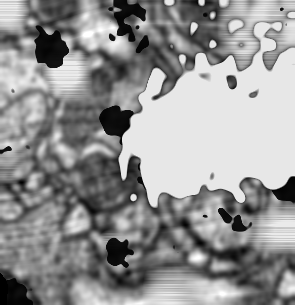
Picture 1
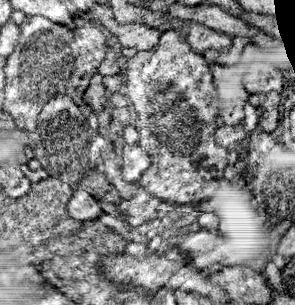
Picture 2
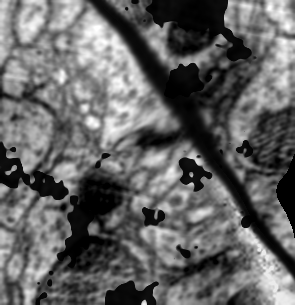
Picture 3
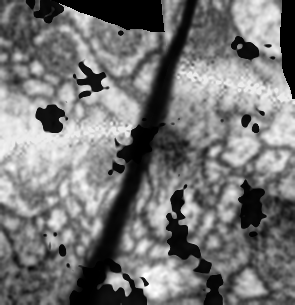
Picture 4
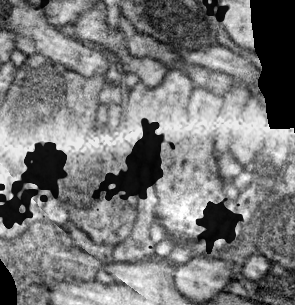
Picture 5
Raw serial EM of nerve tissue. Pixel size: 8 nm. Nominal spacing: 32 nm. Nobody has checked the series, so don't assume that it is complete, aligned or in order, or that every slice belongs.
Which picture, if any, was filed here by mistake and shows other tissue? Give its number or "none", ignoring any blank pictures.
3

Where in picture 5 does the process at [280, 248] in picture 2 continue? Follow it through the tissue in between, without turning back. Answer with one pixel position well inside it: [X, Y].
[257, 267]

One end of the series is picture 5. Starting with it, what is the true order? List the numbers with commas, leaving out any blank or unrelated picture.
5, 4, 1, 2

